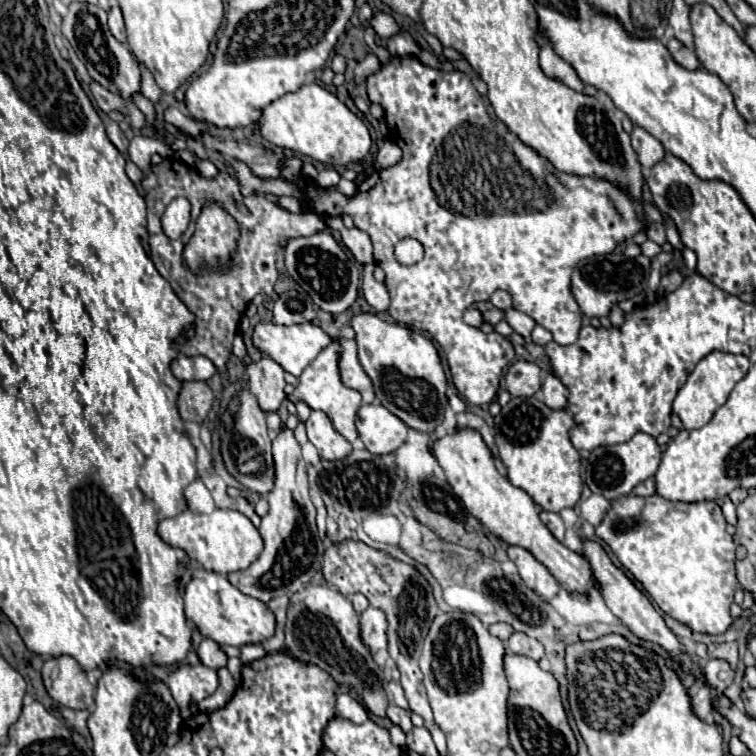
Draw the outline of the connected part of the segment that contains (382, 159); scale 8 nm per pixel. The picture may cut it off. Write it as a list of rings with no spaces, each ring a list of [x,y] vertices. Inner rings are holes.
[[[385,140],[385,144],[377,152],[375,168],[381,170],[381,168],[387,168],[387,166],[393,166],[393,164],[397,164],[397,160],[401,160],[401,148],[395,142]]]

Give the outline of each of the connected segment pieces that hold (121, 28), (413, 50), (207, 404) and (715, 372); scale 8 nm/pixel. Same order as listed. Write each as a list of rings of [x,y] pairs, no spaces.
[[[113,6],[109,10],[109,30],[111,34],[119,40],[119,42],[127,42],[127,34],[125,34],[125,24],[123,24],[123,16],[119,6]]]
[[[401,32],[401,34],[397,34],[397,36],[391,36],[387,48],[389,48],[391,56],[405,56],[405,54],[417,56],[417,54],[419,54],[417,42],[415,42],[407,32]]]
[[[183,382],[177,404],[179,414],[185,422],[203,424],[213,404],[213,392],[207,382]]]
[[[727,352],[707,354],[703,360],[699,360],[695,370],[689,374],[685,386],[677,392],[673,400],[673,412],[681,418],[687,430],[705,426],[715,416],[717,408],[721,408],[727,402],[733,386],[747,374],[747,370],[749,370],[749,358],[743,354],[727,354]]]

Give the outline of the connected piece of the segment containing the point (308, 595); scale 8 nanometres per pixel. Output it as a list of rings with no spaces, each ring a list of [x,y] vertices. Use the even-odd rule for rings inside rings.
[[[307,586],[291,596],[285,622],[285,652],[295,660],[317,664],[321,670],[329,672],[339,686],[349,686],[371,714],[381,718],[387,716],[387,706],[391,700],[385,692],[387,678],[383,668],[373,660],[373,654],[361,640],[359,614],[355,612],[351,600],[341,596],[341,592],[335,588]]]

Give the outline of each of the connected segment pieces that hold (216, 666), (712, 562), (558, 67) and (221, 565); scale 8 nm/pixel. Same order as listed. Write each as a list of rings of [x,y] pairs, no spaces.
[[[203,638],[199,648],[197,648],[197,656],[199,656],[199,662],[211,670],[221,670],[227,666],[227,660],[229,656],[223,652],[223,648],[215,642],[215,640],[209,640],[209,638]]]
[[[631,494],[621,496],[611,502],[605,518],[595,528],[595,534],[613,550],[621,566],[641,582],[643,590],[665,614],[701,634],[723,634],[731,626],[733,618],[729,606],[733,604],[733,592],[739,586],[735,578],[735,544],[725,530],[725,518],[717,502],[703,500],[685,504],[665,500],[659,494],[649,498]]]
[[[545,44],[541,48],[541,56],[539,56],[539,64],[541,64],[541,70],[549,76],[549,78],[555,78],[563,84],[567,84],[569,88],[577,90],[577,92],[583,92],[583,82],[581,78],[577,76],[575,68],[565,62],[561,56],[555,54],[553,50],[553,44]]]
[[[215,510],[211,514],[193,514],[181,512],[175,518],[159,522],[159,536],[177,548],[183,548],[191,560],[199,562],[205,570],[213,572],[237,572],[249,568],[253,560],[261,554],[263,540],[253,522],[235,510]]]

